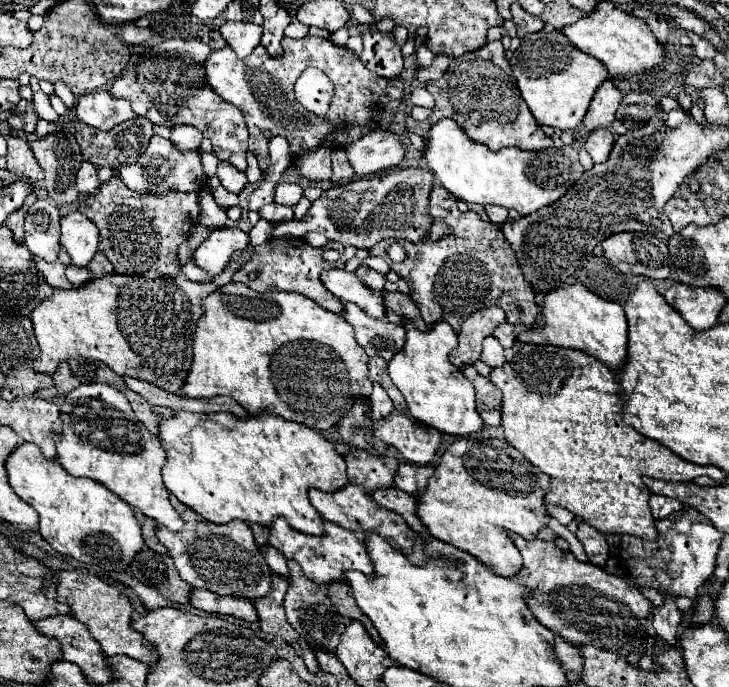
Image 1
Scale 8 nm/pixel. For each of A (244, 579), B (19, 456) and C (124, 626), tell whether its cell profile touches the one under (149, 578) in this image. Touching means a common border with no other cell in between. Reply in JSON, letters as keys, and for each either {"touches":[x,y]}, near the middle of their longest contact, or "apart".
{"A":{"touches":[177,571]},"B":{"touches":[135,554]},"C":"apart"}

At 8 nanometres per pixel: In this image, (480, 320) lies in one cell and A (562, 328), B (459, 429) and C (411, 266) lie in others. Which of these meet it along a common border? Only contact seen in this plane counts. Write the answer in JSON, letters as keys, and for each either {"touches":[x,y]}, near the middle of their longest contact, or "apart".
{"A":"apart","B":{"touches":[450,351]},"C":{"touches":[480,309]}}

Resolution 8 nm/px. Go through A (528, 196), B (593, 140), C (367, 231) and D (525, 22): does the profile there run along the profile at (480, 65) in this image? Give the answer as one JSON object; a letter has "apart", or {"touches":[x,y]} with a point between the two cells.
{"A":{"touches":[481,140]},"B":"apart","C":"apart","D":"apart"}

